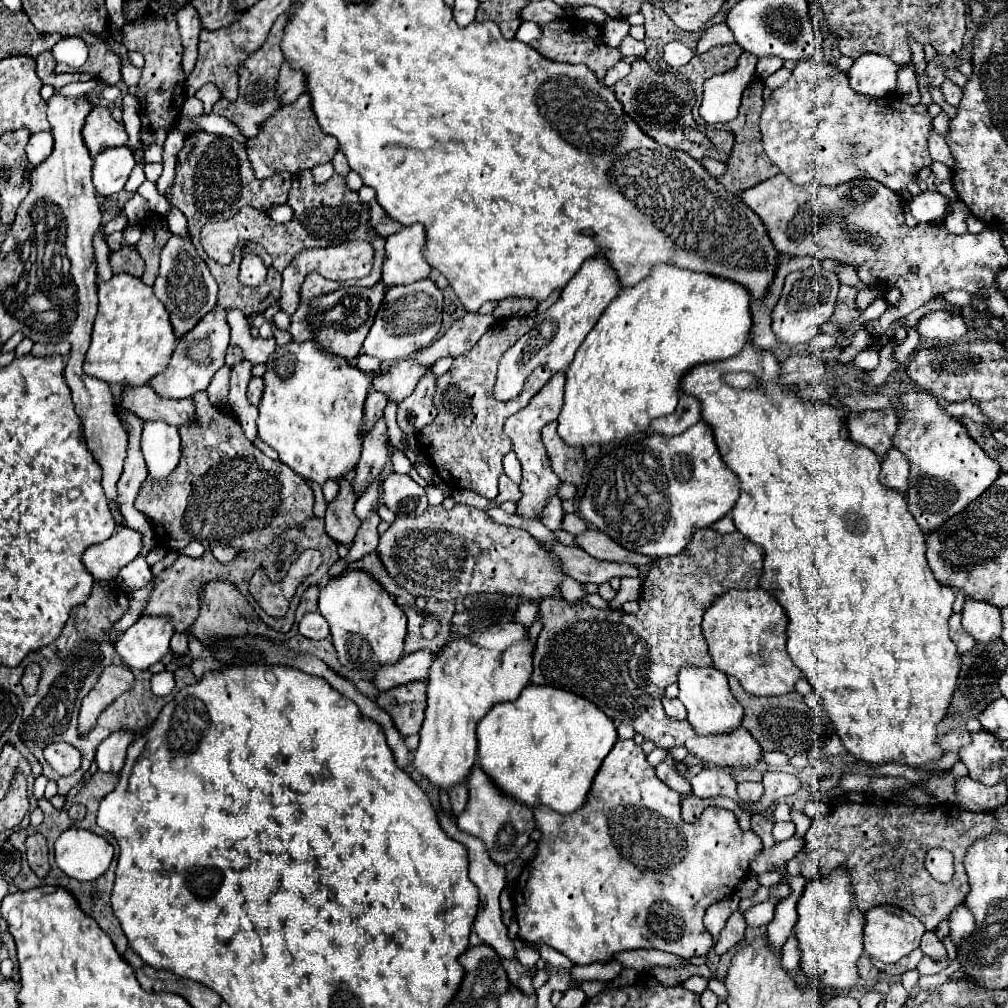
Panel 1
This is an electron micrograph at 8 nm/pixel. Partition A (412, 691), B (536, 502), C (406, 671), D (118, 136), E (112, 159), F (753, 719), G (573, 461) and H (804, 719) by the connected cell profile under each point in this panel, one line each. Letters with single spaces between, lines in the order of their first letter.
A
B
C
D
E
F H
G

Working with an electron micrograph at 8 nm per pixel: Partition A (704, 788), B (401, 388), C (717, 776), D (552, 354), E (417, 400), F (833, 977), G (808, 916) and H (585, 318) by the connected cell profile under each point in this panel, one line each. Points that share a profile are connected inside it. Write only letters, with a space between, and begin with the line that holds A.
A C
B
D H
E
F G

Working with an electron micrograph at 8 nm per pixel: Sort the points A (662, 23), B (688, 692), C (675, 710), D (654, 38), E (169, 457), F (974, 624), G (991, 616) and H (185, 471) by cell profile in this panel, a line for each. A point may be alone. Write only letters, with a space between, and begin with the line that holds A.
A D
B
C
E
F G
H

